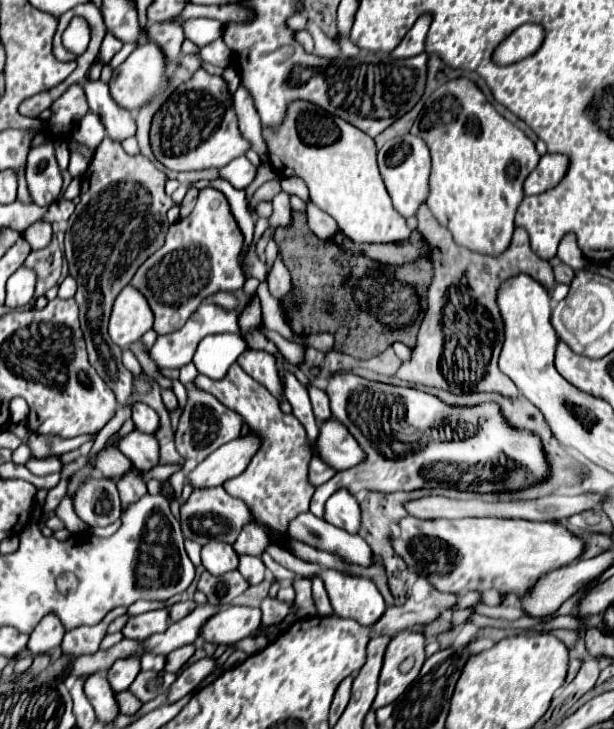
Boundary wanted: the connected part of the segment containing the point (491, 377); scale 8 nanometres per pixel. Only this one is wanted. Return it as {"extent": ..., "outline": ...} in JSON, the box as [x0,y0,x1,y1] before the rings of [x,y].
{"extent":[398,203,554,395],"outline":[[[426,203],[418,207],[416,221],[418,233],[430,247],[428,257],[434,267],[434,277],[428,287],[430,303],[426,311],[432,313],[434,307],[442,307],[440,325],[444,333],[444,353],[440,361],[404,361],[398,369],[398,377],[408,383],[440,387],[454,393],[500,391],[506,395],[516,395],[516,385],[498,369],[498,355],[504,341],[504,323],[496,307],[496,291],[504,279],[518,273],[528,273],[544,287],[552,289],[554,273],[550,263],[532,255],[532,249],[528,247],[528,235],[522,227],[514,227],[512,241],[504,253],[490,257],[456,245],[450,231],[440,227],[440,223],[432,217]]]}

